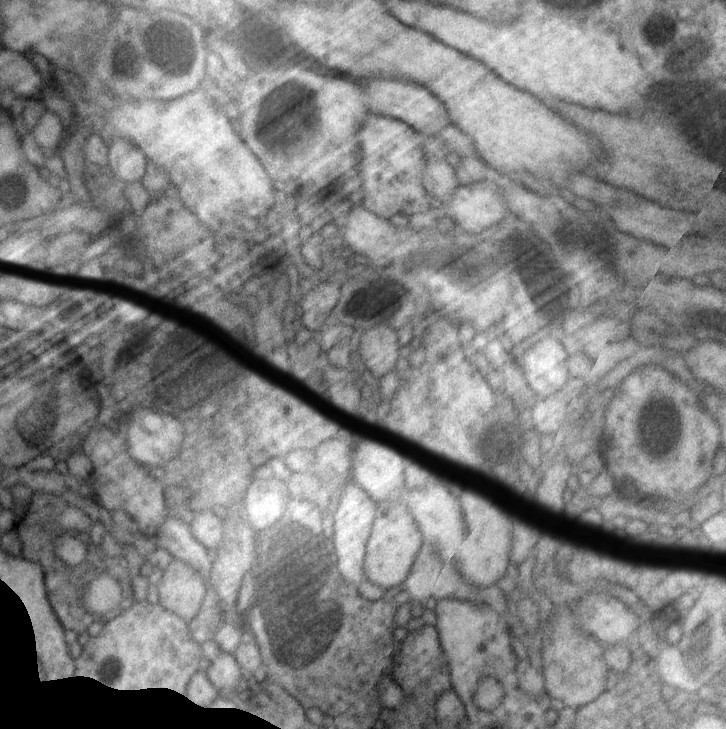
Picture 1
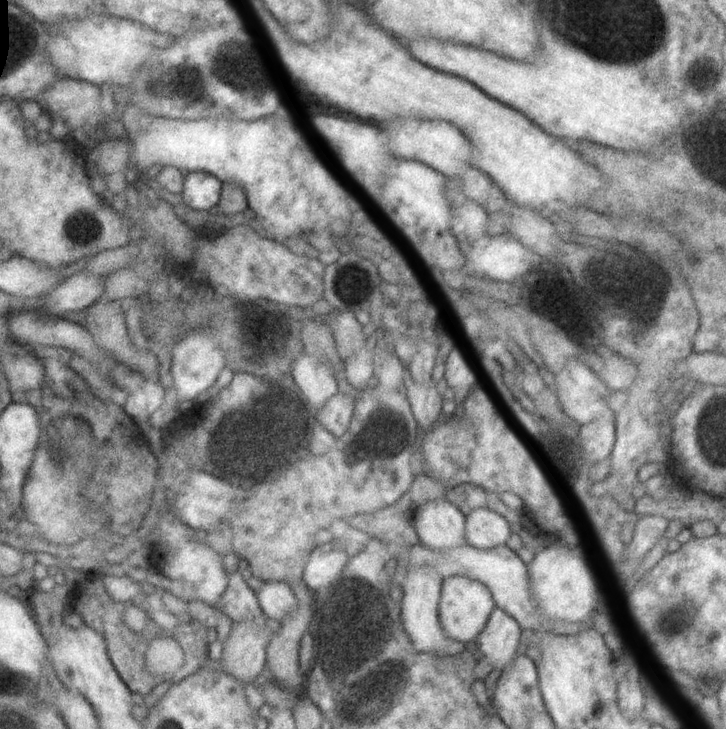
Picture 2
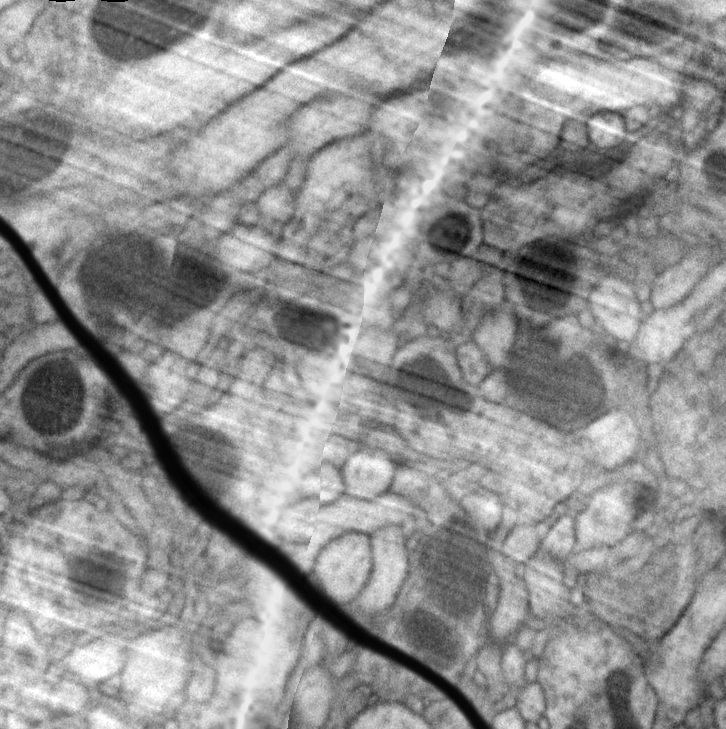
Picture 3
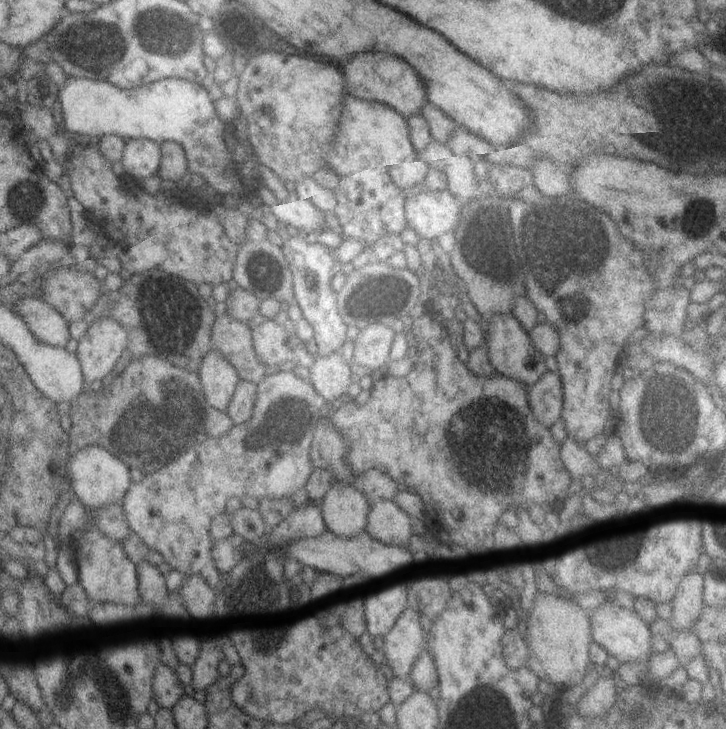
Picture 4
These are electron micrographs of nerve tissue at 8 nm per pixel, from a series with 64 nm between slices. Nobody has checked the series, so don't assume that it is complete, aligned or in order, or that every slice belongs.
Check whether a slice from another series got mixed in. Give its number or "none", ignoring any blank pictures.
none

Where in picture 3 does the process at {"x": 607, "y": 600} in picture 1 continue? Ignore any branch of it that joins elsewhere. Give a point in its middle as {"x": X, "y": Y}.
{"x": 92, "y": 664}

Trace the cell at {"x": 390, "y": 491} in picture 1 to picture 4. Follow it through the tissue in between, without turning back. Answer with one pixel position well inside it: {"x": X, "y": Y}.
{"x": 342, "y": 510}

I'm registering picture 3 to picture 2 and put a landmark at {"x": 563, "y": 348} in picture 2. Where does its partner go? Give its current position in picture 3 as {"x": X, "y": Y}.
{"x": 176, "y": 343}

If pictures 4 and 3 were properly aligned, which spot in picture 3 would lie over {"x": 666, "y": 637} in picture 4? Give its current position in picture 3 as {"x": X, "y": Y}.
{"x": 43, "y": 667}

